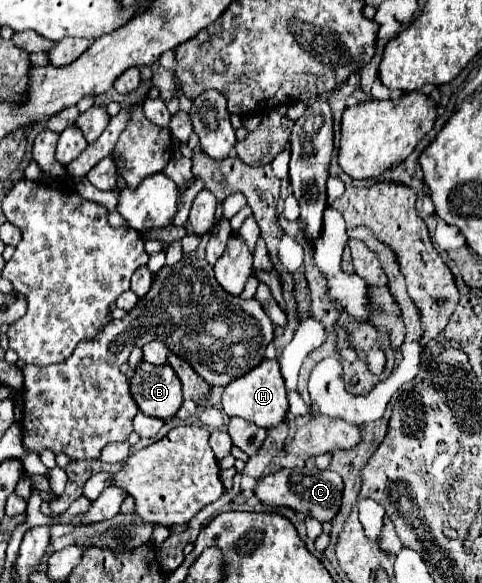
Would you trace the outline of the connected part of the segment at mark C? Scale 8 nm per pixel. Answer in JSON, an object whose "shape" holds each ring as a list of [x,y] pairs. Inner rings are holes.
{"shape":[[[280,469],[276,473],[270,473],[262,479],[258,479],[256,489],[254,489],[256,497],[262,503],[290,507],[296,513],[318,519],[320,523],[332,521],[338,515],[340,503],[342,503],[342,491],[344,491],[342,477],[330,469],[322,469],[322,471],[308,469],[308,475],[306,475],[306,469]]]}

